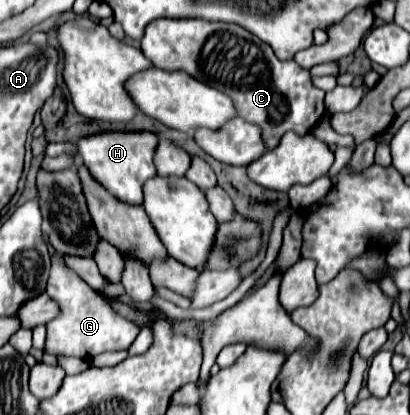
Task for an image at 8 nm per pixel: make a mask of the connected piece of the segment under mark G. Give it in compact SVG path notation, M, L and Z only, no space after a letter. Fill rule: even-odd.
M54 253L52 255L52 267L50 267L50 279L46 293L60 303L62 313L46 325L48 337L44 345L44 353L54 357L80 357L90 361L94 355L104 351L120 351L128 349L132 341L136 339L140 327L126 321L122 315L110 309L108 301L96 293L92 287L88 287L66 263L64 255Z

